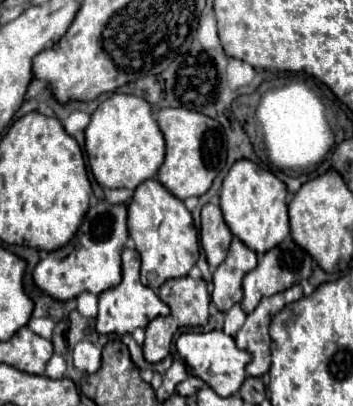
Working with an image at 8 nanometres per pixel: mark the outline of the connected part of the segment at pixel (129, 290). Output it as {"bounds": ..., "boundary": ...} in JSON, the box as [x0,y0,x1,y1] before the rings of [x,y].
{"bounds":[95,249,169,335],"boundary":[[[123,249],[121,267],[123,267],[121,283],[117,287],[111,287],[111,289],[107,289],[107,291],[103,291],[99,295],[99,315],[97,315],[95,329],[101,335],[109,335],[109,333],[127,335],[127,333],[133,333],[139,327],[145,329],[151,319],[169,313],[169,307],[149,287],[141,285],[141,281],[139,281],[141,259],[139,259],[139,253],[135,249]]]}

